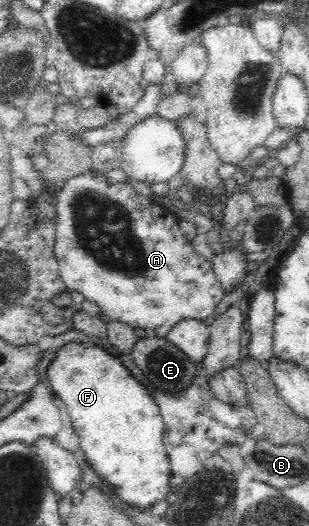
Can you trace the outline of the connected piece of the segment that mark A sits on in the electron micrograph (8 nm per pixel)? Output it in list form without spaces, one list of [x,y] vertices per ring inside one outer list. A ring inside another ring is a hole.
[[[92,169],[88,173],[77,174],[67,178],[61,187],[51,190],[47,196],[54,206],[55,217],[55,237],[53,251],[56,262],[60,270],[62,282],[68,289],[79,292],[85,300],[94,300],[97,302],[101,313],[106,314],[111,322],[120,321],[130,325],[130,327],[140,326],[145,328],[150,334],[157,337],[164,337],[165,334],[178,322],[187,318],[206,319],[206,317],[220,304],[220,300],[225,295],[222,283],[218,281],[217,275],[214,273],[212,260],[206,260],[198,255],[192,246],[192,243],[186,239],[184,232],[180,230],[180,219],[168,209],[155,204],[151,197],[138,194],[133,187],[127,182],[112,182],[104,173],[96,172]]]

